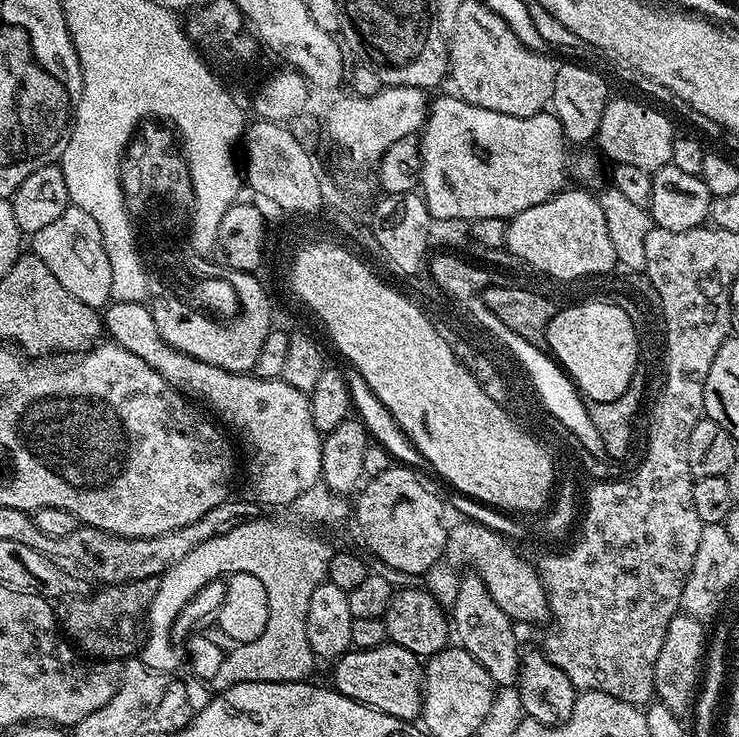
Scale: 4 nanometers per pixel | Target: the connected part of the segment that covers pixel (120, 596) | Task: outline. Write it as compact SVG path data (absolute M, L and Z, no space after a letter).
M155 579L126 581L100 586L93 596L61 599L55 605L56 622L65 637L89 657L117 662L135 657L142 647L142 629L150 602L154 602L156 586Z

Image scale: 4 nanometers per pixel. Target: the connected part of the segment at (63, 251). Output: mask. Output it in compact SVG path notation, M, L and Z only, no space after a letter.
M68 207L56 221L50 222L50 226L31 233L30 240L32 240L31 255L42 258L42 262L46 262L46 266L50 269L50 274L54 274L54 278L58 278L58 282L62 282L62 286L66 286L66 290L70 290L70 294L78 298L78 302L86 302L86 306L100 310L112 300L110 258L106 258L102 230L98 230L98 222L94 222L94 218L86 214L86 210Z

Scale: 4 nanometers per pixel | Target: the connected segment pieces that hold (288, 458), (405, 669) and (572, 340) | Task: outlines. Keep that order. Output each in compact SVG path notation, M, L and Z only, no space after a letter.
M112 302L103 309L102 324L113 341L121 344L130 354L138 354L142 362L146 362L176 391L199 402L201 405L209 404L234 431L240 435L242 443L248 447L248 494L247 499L257 506L269 504L276 508L279 504L291 506L298 497L317 487L320 480L320 467L322 466L322 433L314 426L314 418L310 414L310 402L305 393L294 390L282 378L263 380L255 374L231 372L222 370L218 366L210 366L198 358L190 358L176 348L172 348L158 334L154 326L152 309L147 303Z
M386 643L374 646L374 650L357 648L349 650L335 661L331 687L346 698L357 700L359 704L370 706L379 712L390 714L399 720L421 719L420 711L424 705L424 669L421 657L410 654L402 646Z
M592 300L589 304L572 304L569 308L561 307L556 315L552 317L552 321L548 327L547 351L554 357L556 363L564 369L565 373L570 377L572 383L576 385L577 389L579 389L589 401L596 401L598 403L612 402L627 390L627 386L630 385L630 380L635 372L636 360L639 358L638 338L635 334L634 323L630 320L630 315L626 314L626 311L620 308L615 302L609 302L609 304L607 304L604 300Z

